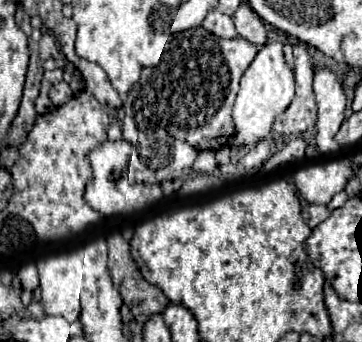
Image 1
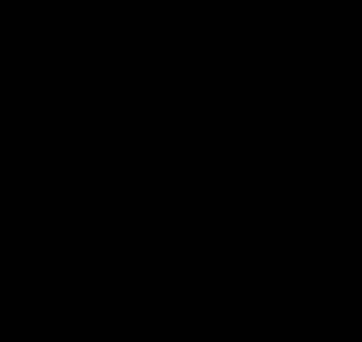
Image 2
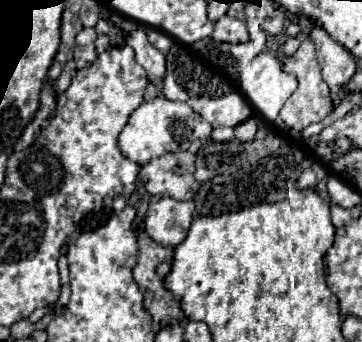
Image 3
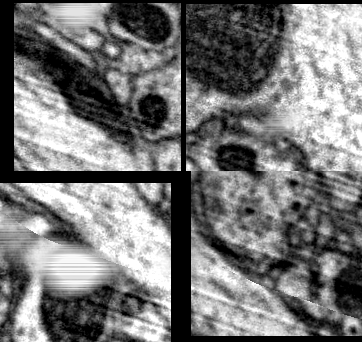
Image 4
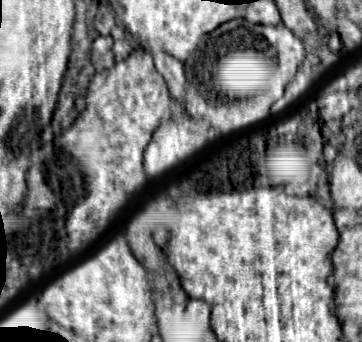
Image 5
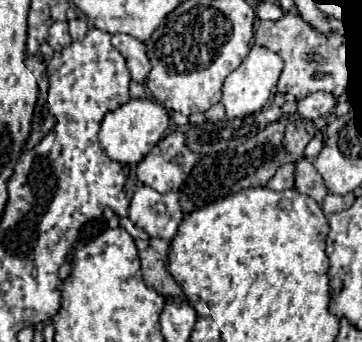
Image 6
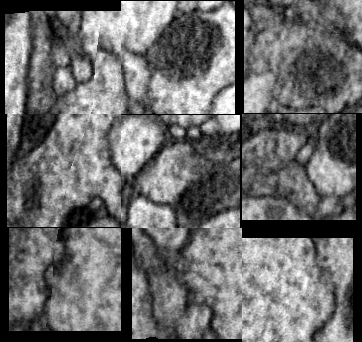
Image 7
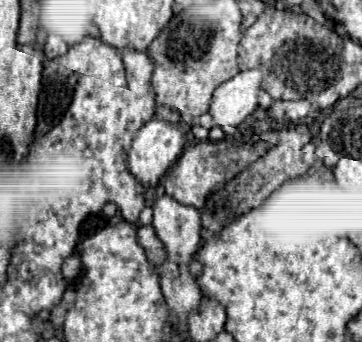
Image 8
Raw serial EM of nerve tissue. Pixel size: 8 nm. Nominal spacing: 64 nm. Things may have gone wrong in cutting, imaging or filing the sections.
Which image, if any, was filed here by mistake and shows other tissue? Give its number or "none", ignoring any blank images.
4

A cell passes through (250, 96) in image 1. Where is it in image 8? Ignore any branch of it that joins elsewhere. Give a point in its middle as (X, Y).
(234, 100)

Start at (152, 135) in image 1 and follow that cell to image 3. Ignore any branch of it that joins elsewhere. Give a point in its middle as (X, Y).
(159, 127)

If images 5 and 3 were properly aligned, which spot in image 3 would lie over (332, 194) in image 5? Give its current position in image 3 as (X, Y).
(330, 186)

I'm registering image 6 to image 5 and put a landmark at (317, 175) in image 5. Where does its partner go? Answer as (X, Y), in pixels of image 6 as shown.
(303, 167)

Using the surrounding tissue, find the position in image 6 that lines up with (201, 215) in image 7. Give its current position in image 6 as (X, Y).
(206, 202)

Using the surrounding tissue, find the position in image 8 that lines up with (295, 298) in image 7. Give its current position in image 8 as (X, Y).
(329, 286)

